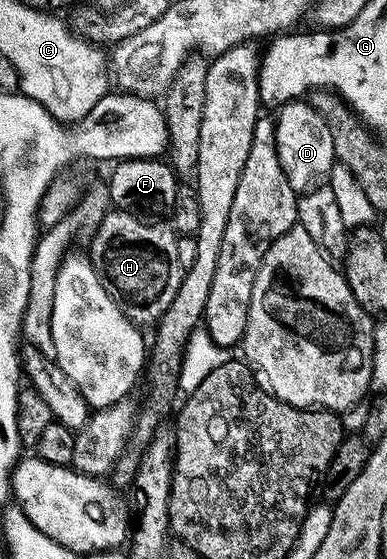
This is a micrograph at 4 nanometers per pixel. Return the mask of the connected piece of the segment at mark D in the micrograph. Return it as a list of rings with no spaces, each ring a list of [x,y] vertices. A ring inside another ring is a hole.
[[[305,100],[286,102],[277,112],[277,155],[291,188],[298,192],[308,192],[320,187],[333,173],[337,156],[333,147],[331,128],[327,128],[316,105],[309,103],[308,106]]]

